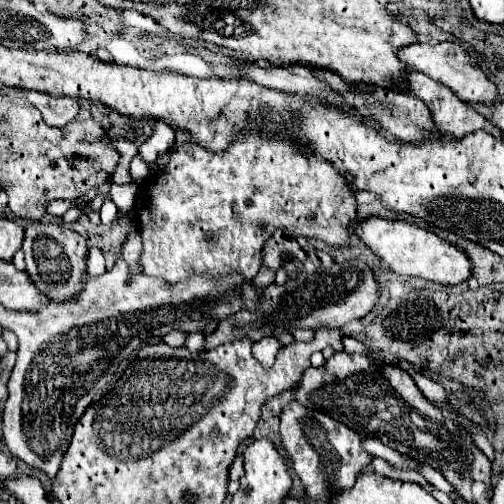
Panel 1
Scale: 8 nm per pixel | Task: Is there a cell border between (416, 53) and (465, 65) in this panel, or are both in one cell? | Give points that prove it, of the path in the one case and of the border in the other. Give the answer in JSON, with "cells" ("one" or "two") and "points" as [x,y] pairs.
{"cells":"one","points":[[428,54]]}

